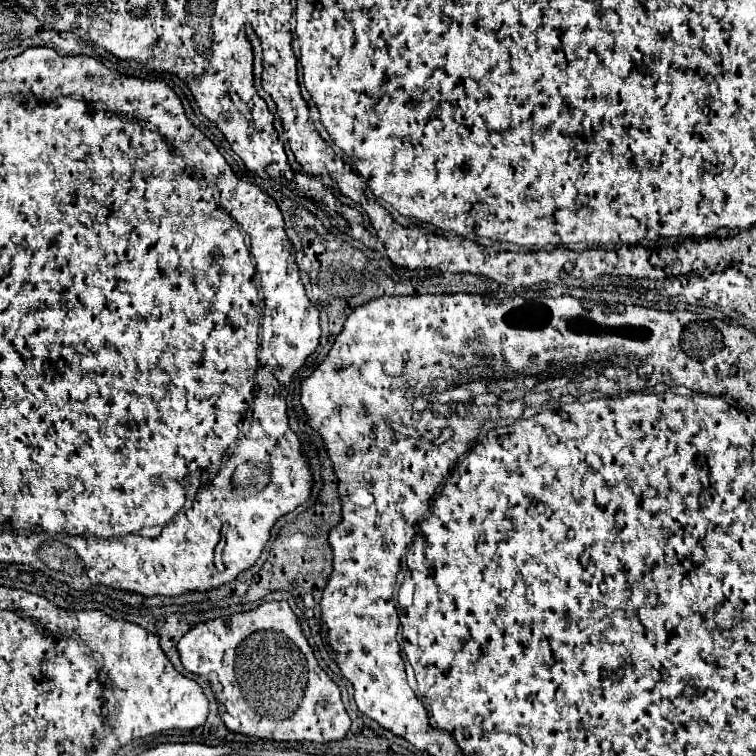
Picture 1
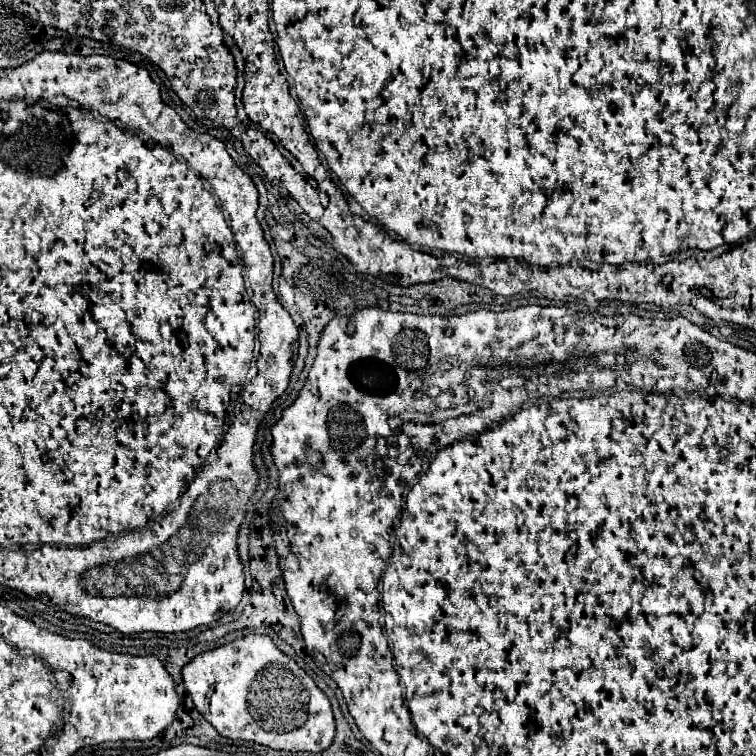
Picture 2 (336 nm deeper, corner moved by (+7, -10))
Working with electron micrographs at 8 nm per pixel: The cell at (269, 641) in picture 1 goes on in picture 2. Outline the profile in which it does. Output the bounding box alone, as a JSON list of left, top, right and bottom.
[182,634,336,752]

